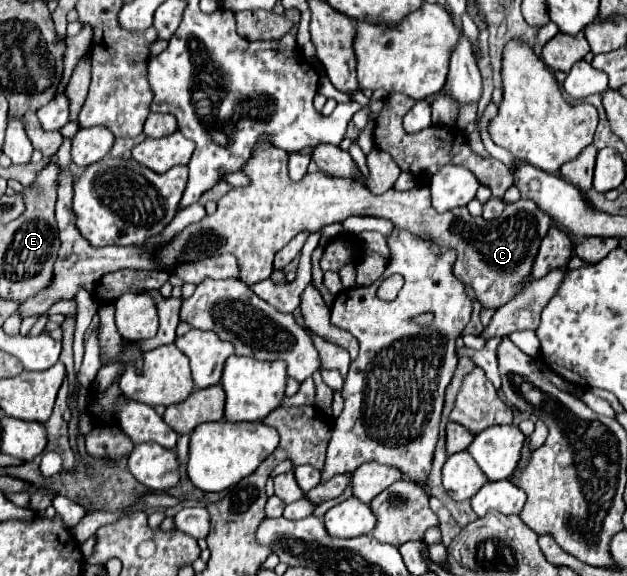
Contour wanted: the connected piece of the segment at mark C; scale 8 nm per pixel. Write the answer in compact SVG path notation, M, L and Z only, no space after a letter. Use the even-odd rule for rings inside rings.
M261 134L249 162L241 168L251 182L231 188L219 200L215 214L207 214L203 220L179 232L173 246L169 246L169 254L165 254L165 262L169 262L173 254L205 258L205 254L229 252L239 260L243 282L253 286L269 278L273 272L273 256L299 232L319 232L323 226L343 222L349 216L377 216L389 218L399 230L425 236L433 246L457 250L453 274L475 292L475 298L485 308L499 310L527 286L525 282L531 276L541 240L551 228L551 218L541 214L529 200L507 204L503 214L493 220L471 216L465 206L439 214L431 206L429 186L419 184L407 192L389 190L375 196L349 178L335 178L323 172L307 174L301 182L293 182L287 173L288 159L285 150L279 150L271 144L269 136Z

